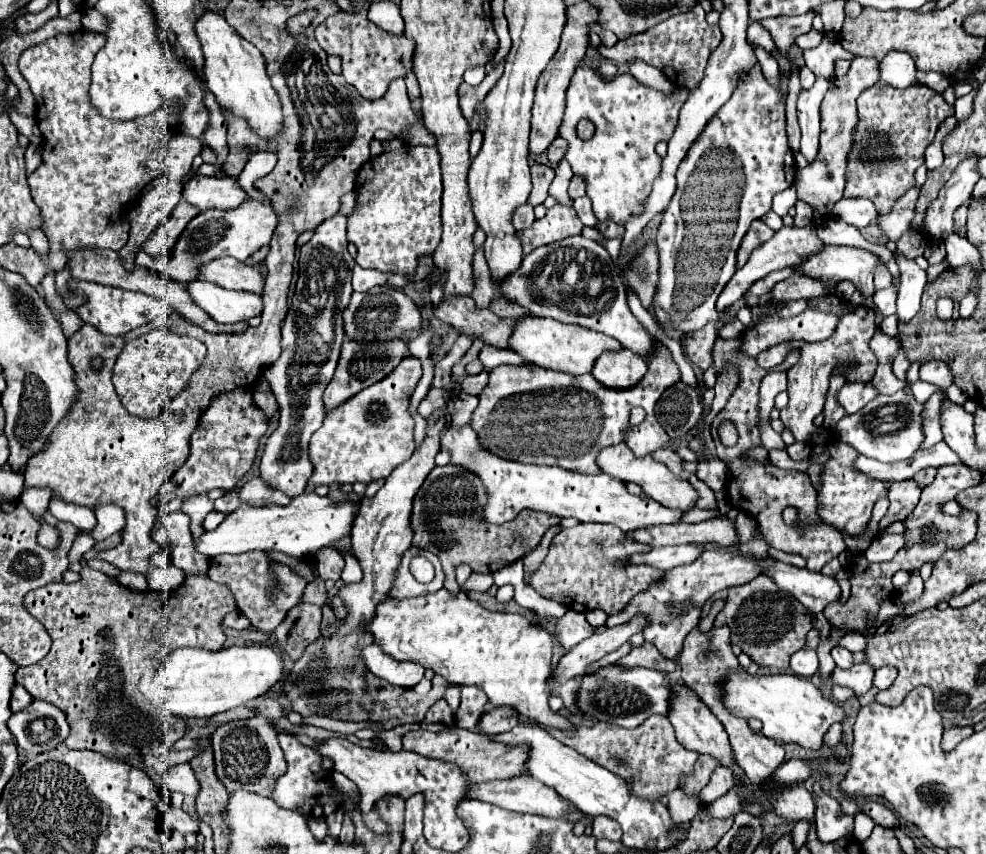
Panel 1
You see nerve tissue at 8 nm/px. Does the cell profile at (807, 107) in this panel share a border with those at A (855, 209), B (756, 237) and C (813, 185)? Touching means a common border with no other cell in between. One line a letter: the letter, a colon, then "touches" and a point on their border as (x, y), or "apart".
A: apart
B: apart
C: touches (820, 122)

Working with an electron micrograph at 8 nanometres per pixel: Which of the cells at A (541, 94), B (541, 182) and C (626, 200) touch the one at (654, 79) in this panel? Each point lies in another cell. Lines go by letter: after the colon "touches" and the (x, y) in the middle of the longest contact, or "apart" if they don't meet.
A: apart
B: apart
C: touches (648, 84)

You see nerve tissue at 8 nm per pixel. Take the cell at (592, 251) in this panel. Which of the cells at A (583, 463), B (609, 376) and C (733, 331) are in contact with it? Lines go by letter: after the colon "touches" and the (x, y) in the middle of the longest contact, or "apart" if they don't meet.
A: touches (650, 348)
B: touches (633, 351)
C: apart

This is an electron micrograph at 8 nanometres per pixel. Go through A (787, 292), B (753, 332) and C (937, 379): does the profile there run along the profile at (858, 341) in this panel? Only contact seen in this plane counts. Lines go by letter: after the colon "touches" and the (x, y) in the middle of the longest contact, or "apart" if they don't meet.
A: touches (817, 296)
B: touches (802, 338)
C: apart

